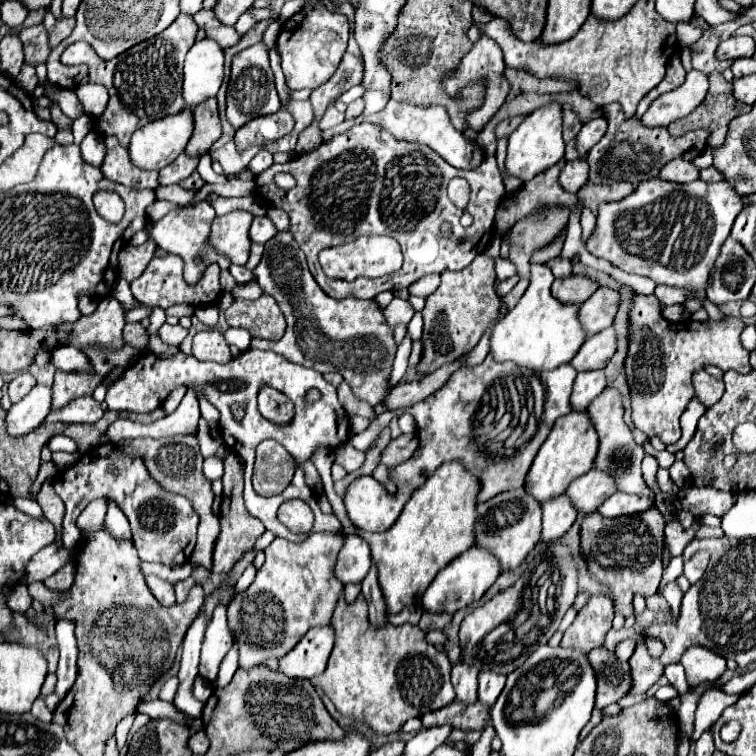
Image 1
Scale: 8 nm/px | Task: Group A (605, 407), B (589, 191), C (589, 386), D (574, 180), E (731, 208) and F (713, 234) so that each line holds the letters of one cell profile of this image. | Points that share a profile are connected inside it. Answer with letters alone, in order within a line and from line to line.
A
B
C
D
E F

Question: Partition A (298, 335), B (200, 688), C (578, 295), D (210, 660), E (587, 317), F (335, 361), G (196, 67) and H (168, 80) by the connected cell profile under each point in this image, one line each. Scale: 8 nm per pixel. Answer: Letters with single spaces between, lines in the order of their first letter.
A F
B
C
D
E
G
H

